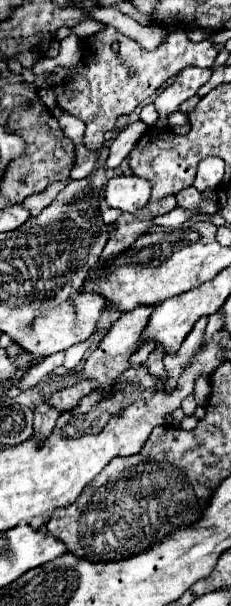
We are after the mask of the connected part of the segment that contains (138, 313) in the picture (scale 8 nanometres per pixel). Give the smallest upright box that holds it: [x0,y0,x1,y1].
[79,306,153,390]

